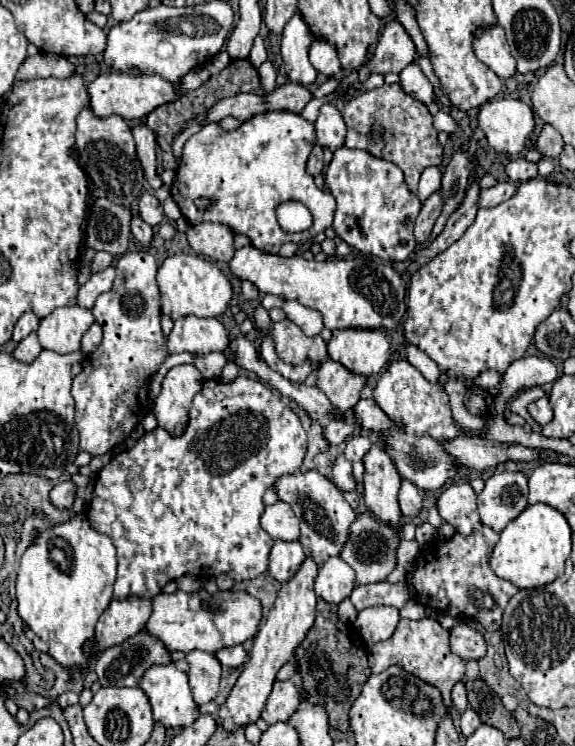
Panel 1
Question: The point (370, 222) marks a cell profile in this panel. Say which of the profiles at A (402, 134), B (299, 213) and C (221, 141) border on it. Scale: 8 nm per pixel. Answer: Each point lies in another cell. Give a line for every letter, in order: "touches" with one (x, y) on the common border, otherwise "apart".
A: touches (387, 160)
B: apart
C: touches (335, 203)

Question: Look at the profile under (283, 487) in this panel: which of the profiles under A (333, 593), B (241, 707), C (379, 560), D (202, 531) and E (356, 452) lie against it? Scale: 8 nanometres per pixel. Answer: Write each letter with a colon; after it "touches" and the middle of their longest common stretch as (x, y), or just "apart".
A: touches (329, 557)
B: touches (313, 559)
C: touches (348, 534)
D: touches (283, 475)
E: apart

